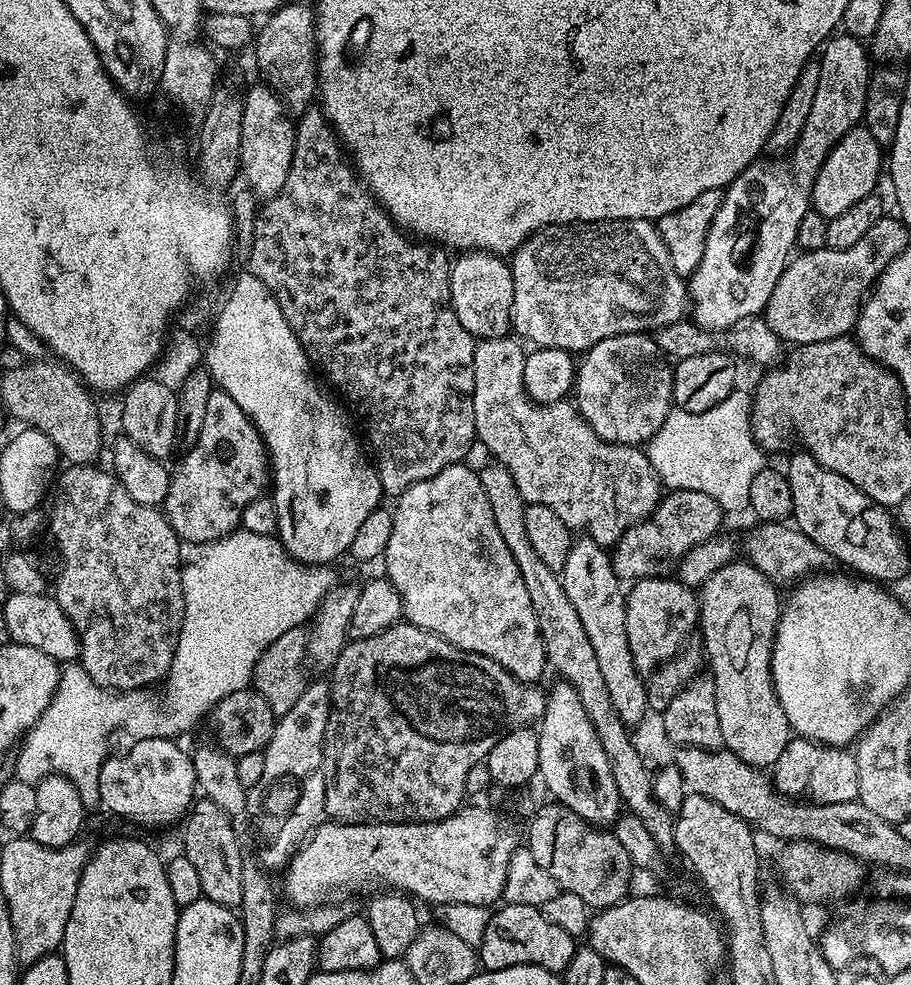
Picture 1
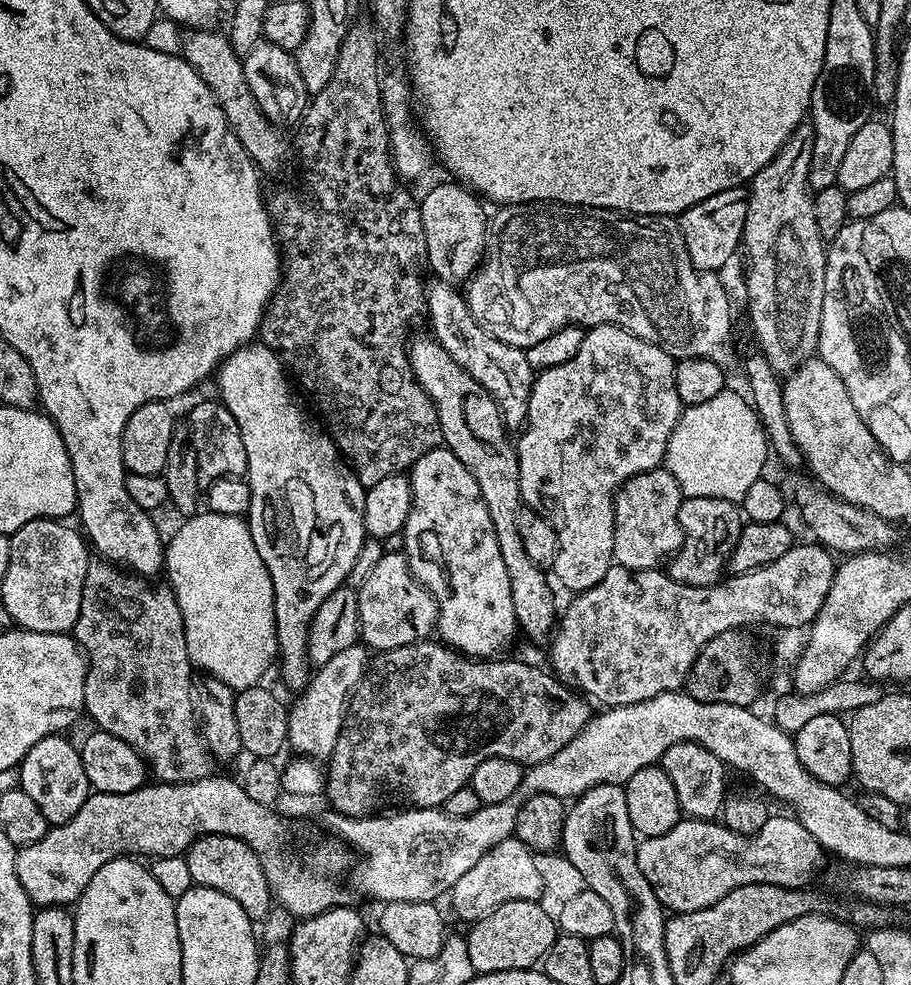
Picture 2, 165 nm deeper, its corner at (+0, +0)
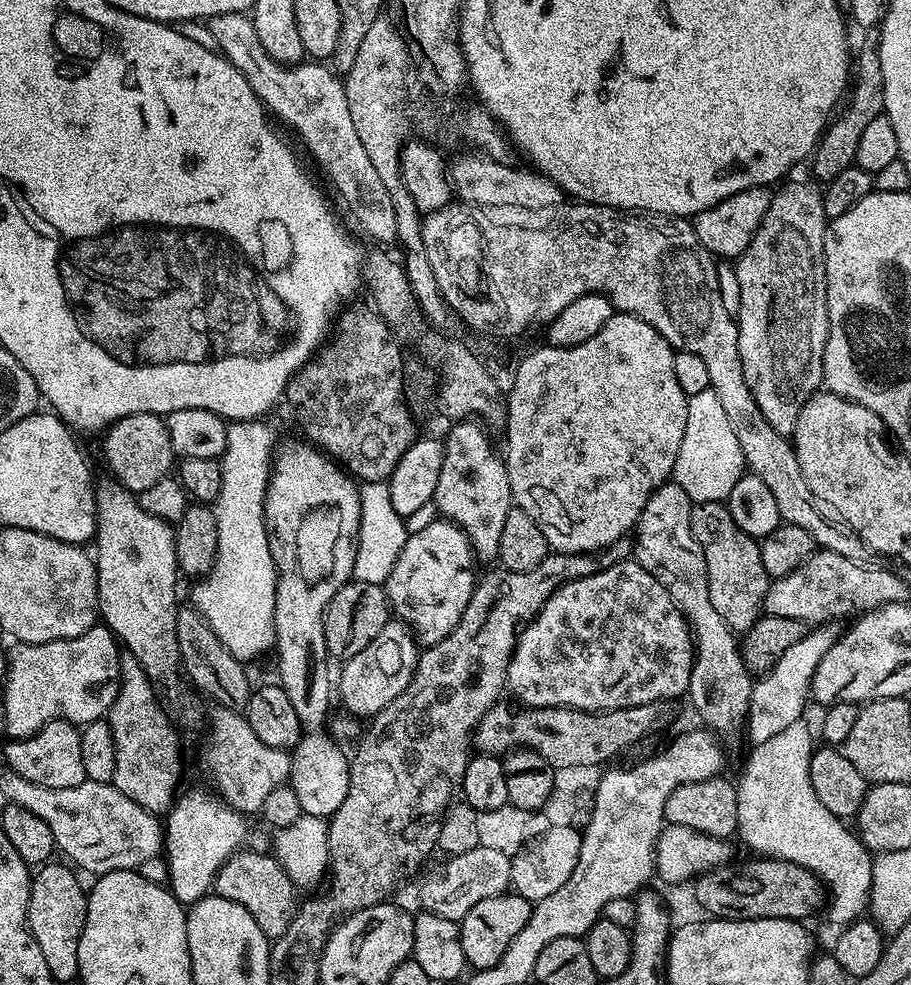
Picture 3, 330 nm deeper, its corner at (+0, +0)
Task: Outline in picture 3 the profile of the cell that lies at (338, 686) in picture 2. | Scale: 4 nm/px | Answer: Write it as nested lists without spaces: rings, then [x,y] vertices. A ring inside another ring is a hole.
[[[399,622],[387,624],[378,634],[378,638],[374,638],[374,642],[370,642],[370,646],[366,646],[366,650],[358,650],[358,654],[354,654],[354,658],[343,661],[341,668],[344,669],[340,672],[340,680],[338,676],[338,700],[344,703],[343,711],[347,715],[357,718],[376,716],[383,708],[390,706],[390,702],[394,698],[398,698],[398,694],[402,694],[402,690],[406,690],[406,686],[412,681],[412,675],[416,672],[417,659],[418,645],[415,636],[408,631],[408,625]]]

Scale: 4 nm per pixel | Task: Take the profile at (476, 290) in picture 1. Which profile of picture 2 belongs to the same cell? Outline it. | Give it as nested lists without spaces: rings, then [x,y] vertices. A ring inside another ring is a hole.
[[[459,182],[451,183],[434,185],[424,197],[419,197],[418,203],[422,230],[426,234],[427,267],[432,267],[435,277],[460,286],[475,276],[486,255],[490,243],[490,216],[484,213],[485,205],[477,193]]]

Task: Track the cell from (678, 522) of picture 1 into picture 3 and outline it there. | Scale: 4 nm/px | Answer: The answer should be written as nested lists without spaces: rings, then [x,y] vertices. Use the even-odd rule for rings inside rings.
[[[724,502],[695,505],[690,514],[690,526],[706,558],[710,603],[713,604],[714,610],[718,610],[718,614],[722,614],[722,618],[733,632],[747,632],[756,625],[756,621],[762,615],[770,583],[766,566],[762,566],[762,554],[757,537],[746,534],[746,530],[738,530],[738,522],[730,518],[730,510]]]

